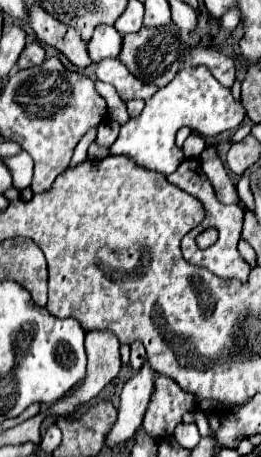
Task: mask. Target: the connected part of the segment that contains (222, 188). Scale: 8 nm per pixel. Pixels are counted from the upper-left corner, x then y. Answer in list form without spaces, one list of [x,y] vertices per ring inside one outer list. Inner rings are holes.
[[[204,149],[202,155],[200,155],[200,161],[202,161],[202,169],[206,173],[206,177],[210,179],[218,199],[222,203],[238,203],[238,195],[236,195],[236,187],[234,187],[234,181],[230,177],[230,173],[226,171],[226,167],[222,165],[218,153],[214,149]]]

